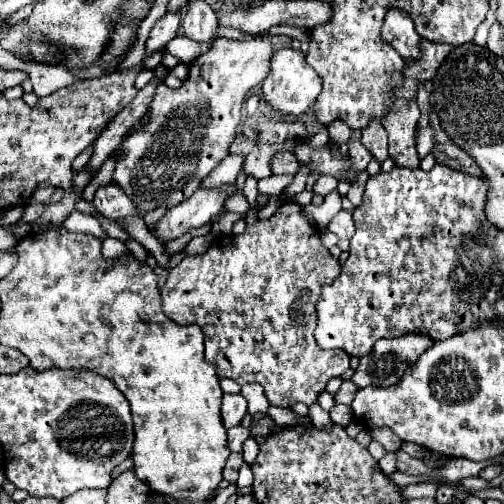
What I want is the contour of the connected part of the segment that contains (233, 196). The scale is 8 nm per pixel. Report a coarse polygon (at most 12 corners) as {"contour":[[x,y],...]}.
{"contour":[[240,189],[230,191],[224,209],[246,213],[248,199]]}

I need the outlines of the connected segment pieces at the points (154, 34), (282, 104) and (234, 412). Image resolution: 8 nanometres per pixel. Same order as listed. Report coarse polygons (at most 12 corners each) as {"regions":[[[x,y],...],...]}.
{"regions":[[[166,13],[150,31],[146,57],[178,35],[182,13]],[[274,51],[262,101],[298,117],[320,95],[302,51]],[[242,395],[222,397],[222,423],[240,425],[246,415]]]}

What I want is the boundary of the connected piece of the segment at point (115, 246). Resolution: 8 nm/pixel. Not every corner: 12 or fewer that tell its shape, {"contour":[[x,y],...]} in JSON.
{"contour":[[102,239],[102,255],[116,259],[126,253],[122,241]]}

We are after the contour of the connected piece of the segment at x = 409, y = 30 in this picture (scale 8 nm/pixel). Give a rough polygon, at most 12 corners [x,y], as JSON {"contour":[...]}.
{"contour":[[390,9],[382,41],[406,61],[422,57],[422,37],[414,21]]}

